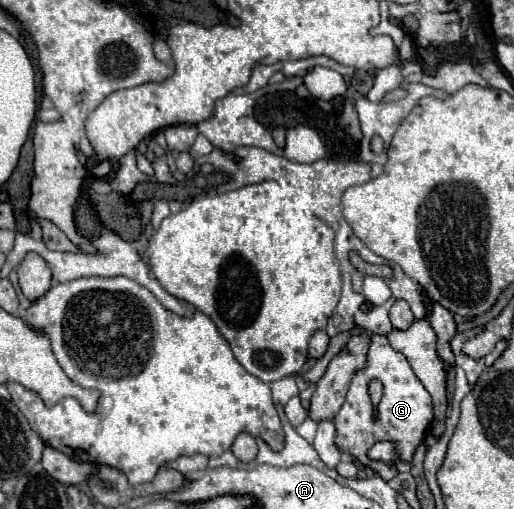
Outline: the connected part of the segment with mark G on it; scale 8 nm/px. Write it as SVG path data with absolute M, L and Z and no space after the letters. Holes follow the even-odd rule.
M374 334L370 352L368 352L368 364L364 370L356 372L352 378L352 384L346 394L346 402L336 414L336 444L342 452L352 454L358 458L364 466L372 468L378 476L384 480L392 480L396 476L396 466L394 464L382 464L378 466L376 460L368 458L368 450L382 440L394 442L396 444L396 454L404 462L412 462L412 454L418 448L418 444L424 440L424 432L430 426L434 414L432 414L432 396L430 392L422 386L422 382L414 376L408 360L404 354L396 352L386 336ZM370 380L380 380L384 384L384 396L378 406L370 402L368 396L368 382Z

